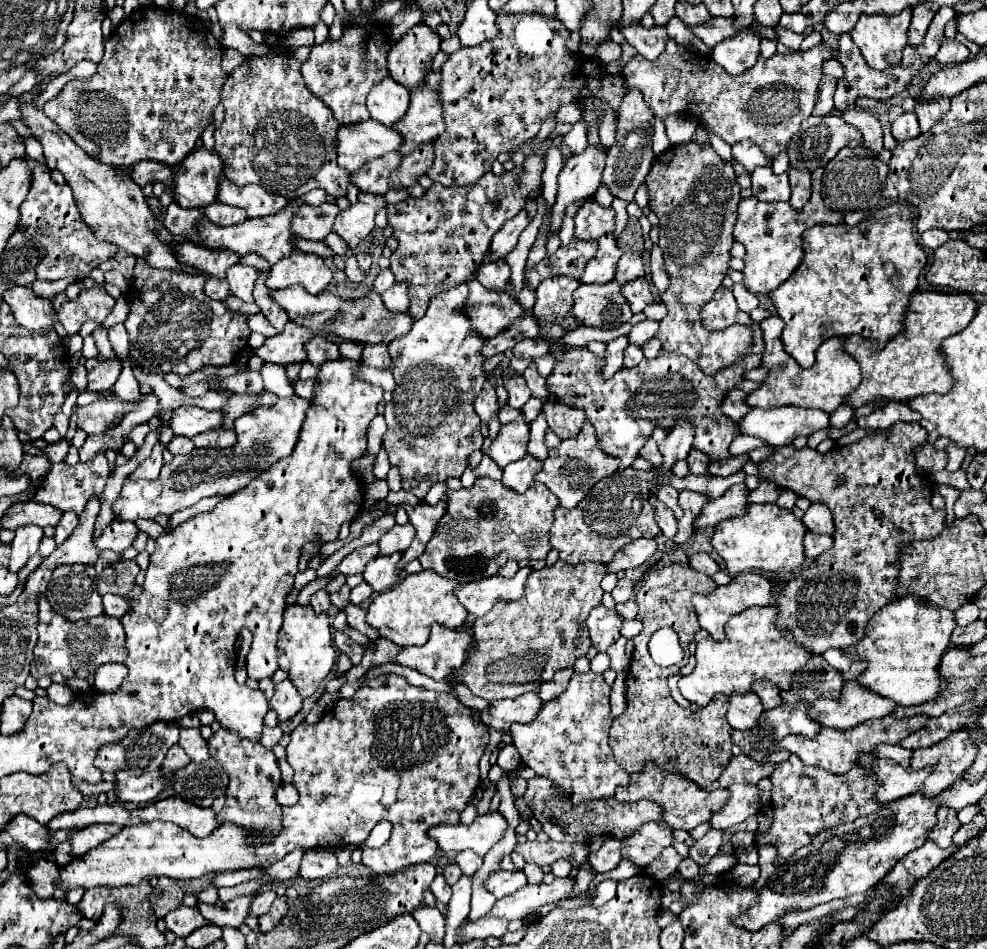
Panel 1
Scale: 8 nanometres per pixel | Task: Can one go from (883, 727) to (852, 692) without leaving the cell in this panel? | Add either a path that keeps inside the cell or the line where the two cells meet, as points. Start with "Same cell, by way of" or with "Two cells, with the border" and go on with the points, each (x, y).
Two cells, with the border (823, 727), (847, 730), (848, 728), (853, 728), (858, 724), (862, 724), (862, 722), (882, 718), (882, 716), (887, 716), (888, 714), (893, 714)

